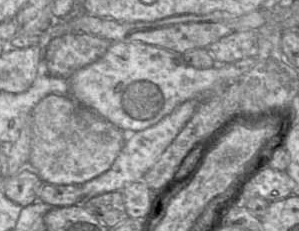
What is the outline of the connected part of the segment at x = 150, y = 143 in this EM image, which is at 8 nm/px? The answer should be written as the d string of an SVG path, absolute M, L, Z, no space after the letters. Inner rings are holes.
M195 98L185 101L176 107L170 114L162 118L157 124L142 131L128 134L120 153L110 169L80 185L83 192L83 200L104 193L121 191L127 185L137 181L143 181L145 173L158 161L163 152L190 120L198 105L198 99Z

